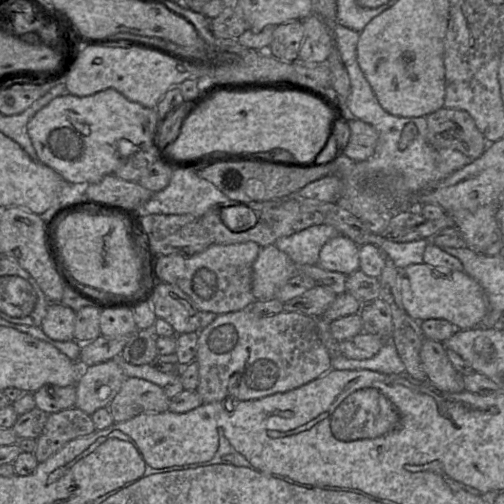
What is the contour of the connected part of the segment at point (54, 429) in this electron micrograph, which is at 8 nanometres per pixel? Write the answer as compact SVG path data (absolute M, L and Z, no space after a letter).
M76 406L51 413L36 439L34 455L39 463L44 462L70 440L89 435L95 430L91 416Z

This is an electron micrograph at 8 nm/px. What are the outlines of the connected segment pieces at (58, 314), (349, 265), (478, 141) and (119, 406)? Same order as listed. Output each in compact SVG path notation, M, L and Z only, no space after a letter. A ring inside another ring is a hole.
M51 302L42 321L42 331L56 341L74 340L76 312L60 302Z
M340 234L322 247L318 265L325 270L349 276L360 267L360 246Z
M443 107L426 116L426 120L428 142L434 148L457 150L476 160L489 145L465 111Z
M126 377L108 409L117 423L141 413L168 411L169 403L170 399L162 387L142 378Z

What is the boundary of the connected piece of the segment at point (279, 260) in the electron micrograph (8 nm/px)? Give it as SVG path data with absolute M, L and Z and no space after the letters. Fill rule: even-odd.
M275 245L261 247L253 264L252 293L255 301L276 299L276 293L297 273L297 265Z

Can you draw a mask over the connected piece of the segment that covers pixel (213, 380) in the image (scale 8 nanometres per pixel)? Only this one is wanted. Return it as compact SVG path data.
M249 308L219 314L198 332L195 361L199 367L196 391L203 403L255 400L300 387L332 369L331 357L322 343L316 317L282 311L271 316L257 316Z

